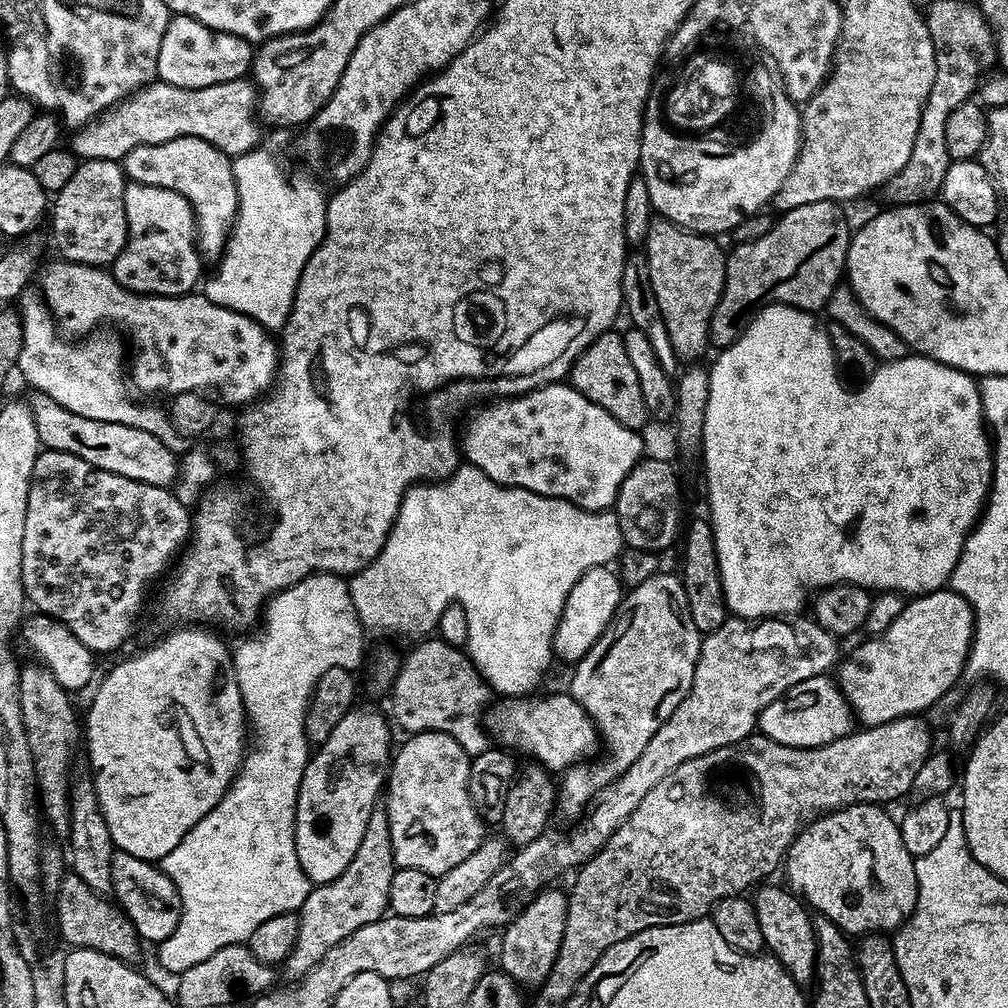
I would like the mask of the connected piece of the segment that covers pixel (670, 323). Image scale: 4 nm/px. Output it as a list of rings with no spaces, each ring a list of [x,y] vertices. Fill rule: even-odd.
[[[663,218],[648,223],[648,236],[642,251],[648,257],[650,282],[654,282],[654,298],[658,298],[658,310],[666,322],[666,334],[670,334],[670,346],[674,346],[677,361],[696,362],[704,351],[709,351],[710,318],[714,306],[718,306],[726,278],[725,249],[715,244],[711,235],[691,232]]]

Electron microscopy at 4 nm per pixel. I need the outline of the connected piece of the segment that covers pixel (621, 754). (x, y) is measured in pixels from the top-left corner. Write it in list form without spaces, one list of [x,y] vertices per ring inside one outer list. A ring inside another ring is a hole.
[[[661,570],[655,576],[646,578],[646,582],[623,597],[620,608],[613,614],[605,632],[594,642],[593,648],[574,664],[576,673],[572,676],[570,691],[596,723],[596,731],[600,733],[602,741],[602,755],[591,762],[575,764],[559,777],[557,817],[561,816],[568,822],[579,820],[600,791],[610,786],[610,782],[618,779],[634,762],[638,762],[638,754],[642,754],[650,738],[658,734],[658,726],[662,726],[662,722],[666,722],[666,718],[678,710],[682,698],[686,698],[694,682],[702,633],[698,626],[694,626],[694,618],[690,618],[690,602],[681,599],[683,594],[684,582],[679,575],[671,576],[667,570]]]

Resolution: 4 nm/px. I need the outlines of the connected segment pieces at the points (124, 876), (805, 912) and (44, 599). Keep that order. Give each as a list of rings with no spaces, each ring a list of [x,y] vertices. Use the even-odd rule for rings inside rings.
[[[118,850],[110,862],[110,878],[111,895],[120,911],[131,920],[141,941],[159,942],[174,932],[180,921],[180,895],[163,867]]]
[[[764,882],[751,897],[758,914],[758,926],[762,926],[764,948],[801,986],[811,985],[816,975],[816,926],[814,916],[801,897],[787,887]],[[812,915],[812,916],[811,916]]]
[[[41,451],[32,471],[30,502],[26,506],[26,534],[22,537],[22,586],[27,603],[31,607],[33,604],[37,613],[52,616],[66,625],[74,638],[78,638],[78,642],[82,642],[82,646],[89,648],[93,654],[112,652],[115,648],[122,647],[136,628],[136,619],[144,608],[144,591],[147,590],[148,583],[158,579],[160,575],[163,577],[169,571],[168,563],[177,559],[190,536],[189,521],[176,520],[176,500],[170,493],[168,488],[155,488],[149,484],[134,482],[130,478],[122,478],[118,474],[110,474],[106,470],[98,470],[90,466],[90,462],[82,462],[82,458],[74,458],[74,454]]]

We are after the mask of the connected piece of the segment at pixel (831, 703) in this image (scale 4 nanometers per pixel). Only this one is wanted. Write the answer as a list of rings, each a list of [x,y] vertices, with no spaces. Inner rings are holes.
[[[825,674],[806,678],[806,682],[798,682],[798,686],[770,702],[760,715],[759,731],[782,746],[795,748],[817,748],[849,736],[854,731],[854,713],[839,683],[830,677]]]

